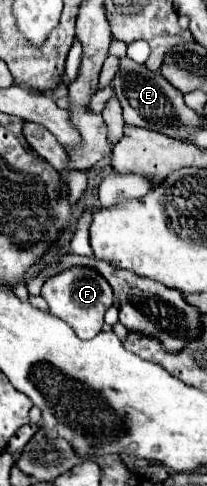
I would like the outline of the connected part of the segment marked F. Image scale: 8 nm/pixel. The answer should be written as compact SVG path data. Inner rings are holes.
M74 267L64 269L62 273L50 277L42 285L42 297L46 299L50 313L62 321L66 321L80 339L92 339L102 331L104 311L112 305L112 289L104 281L102 275L94 273L94 269Z

